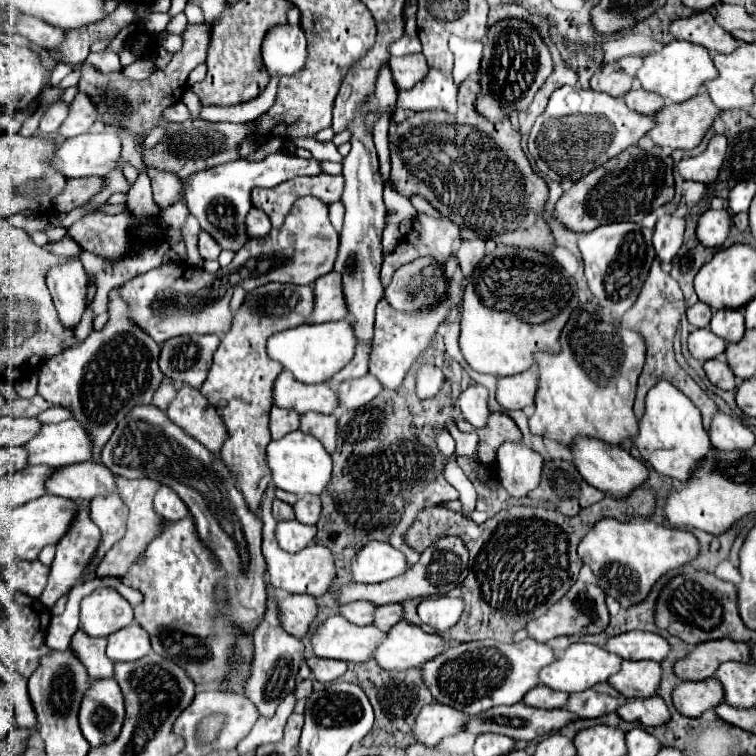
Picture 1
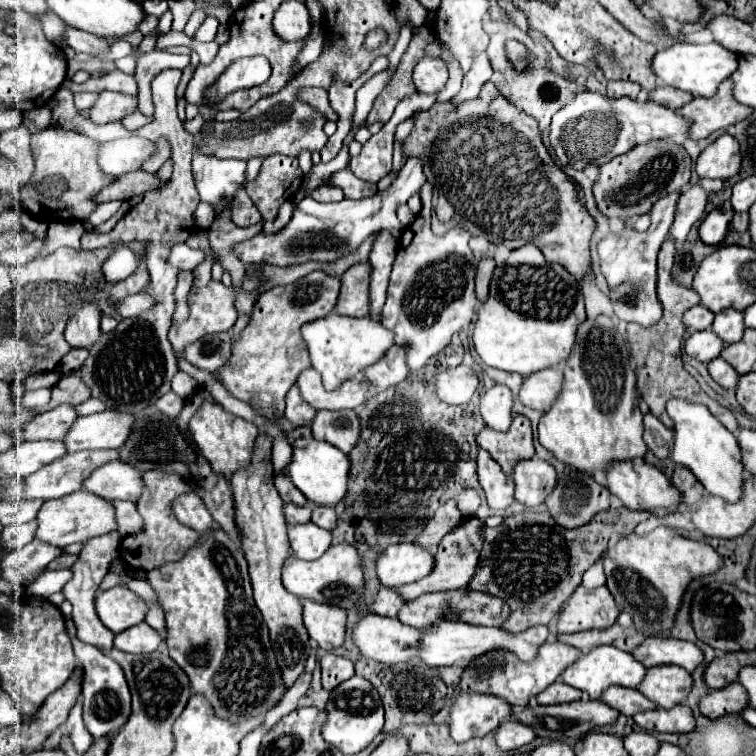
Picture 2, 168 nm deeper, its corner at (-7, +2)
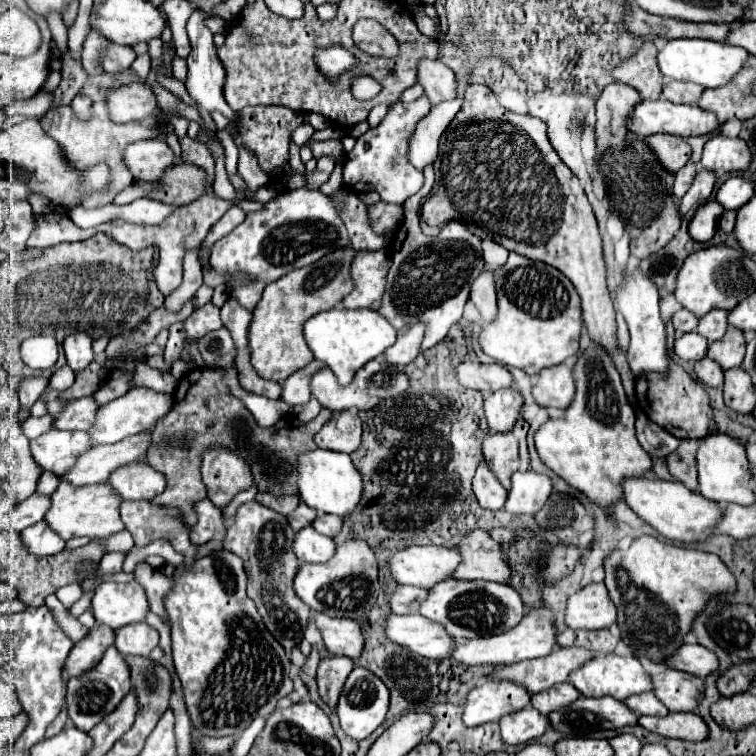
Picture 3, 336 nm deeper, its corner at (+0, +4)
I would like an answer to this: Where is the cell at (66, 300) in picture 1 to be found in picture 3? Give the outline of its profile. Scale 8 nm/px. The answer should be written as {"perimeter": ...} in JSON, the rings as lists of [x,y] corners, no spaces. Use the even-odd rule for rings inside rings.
{"perimeter":[[[69,334],[63,342],[63,350],[67,356],[67,366],[73,372],[81,372],[93,362],[91,338],[87,334]]]}

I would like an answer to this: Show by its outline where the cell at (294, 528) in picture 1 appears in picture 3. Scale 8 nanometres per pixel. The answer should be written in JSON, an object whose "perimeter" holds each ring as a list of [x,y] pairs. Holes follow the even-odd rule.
{"perimeter":[[[307,526],[303,530],[297,532],[297,538],[293,542],[293,550],[297,554],[297,558],[301,562],[327,562],[333,558],[335,554],[335,542],[329,536],[319,534],[317,530],[313,530],[313,526]]]}

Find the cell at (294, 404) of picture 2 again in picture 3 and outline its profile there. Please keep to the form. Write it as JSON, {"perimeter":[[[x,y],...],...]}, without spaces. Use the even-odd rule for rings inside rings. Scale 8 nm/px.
{"perimeter":[[[313,360],[311,364],[307,364],[303,370],[291,374],[285,382],[283,382],[283,392],[281,398],[291,404],[291,406],[299,406],[299,404],[307,404],[311,398],[311,378],[317,370],[321,370],[325,364],[321,364],[319,360]]]}

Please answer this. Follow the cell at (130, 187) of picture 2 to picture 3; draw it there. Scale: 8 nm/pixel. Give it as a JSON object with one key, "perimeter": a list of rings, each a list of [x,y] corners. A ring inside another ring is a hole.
{"perimeter":[[[185,162],[175,164],[173,168],[167,170],[165,178],[159,180],[161,190],[149,194],[149,198],[175,206],[191,204],[205,194],[205,184],[207,184],[205,178],[207,174],[199,166],[185,164]]]}

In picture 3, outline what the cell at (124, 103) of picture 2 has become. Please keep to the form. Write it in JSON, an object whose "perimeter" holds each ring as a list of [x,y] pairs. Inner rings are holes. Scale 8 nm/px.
{"perimeter":[[[143,82],[111,90],[107,94],[107,104],[115,122],[151,122],[161,112],[155,92]]]}

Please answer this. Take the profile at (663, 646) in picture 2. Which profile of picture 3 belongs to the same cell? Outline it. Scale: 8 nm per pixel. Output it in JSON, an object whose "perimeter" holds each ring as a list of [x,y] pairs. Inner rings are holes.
{"perimeter":[[[685,644],[673,658],[665,660],[665,664],[669,668],[683,670],[683,672],[689,672],[693,676],[705,678],[719,668],[719,658],[715,652],[707,650],[701,644]]]}

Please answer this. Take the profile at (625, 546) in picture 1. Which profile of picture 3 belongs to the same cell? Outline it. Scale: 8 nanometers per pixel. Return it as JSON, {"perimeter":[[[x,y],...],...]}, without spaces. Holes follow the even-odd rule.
{"perimeter":[[[641,536],[633,540],[627,550],[611,552],[611,556],[605,560],[605,586],[617,606],[617,624],[623,642],[631,648],[635,656],[649,658],[651,662],[663,662],[685,644],[683,638],[691,632],[693,620],[705,610],[705,604],[711,596],[725,592],[733,594],[737,590],[733,574],[715,554],[683,548],[653,536]]]}

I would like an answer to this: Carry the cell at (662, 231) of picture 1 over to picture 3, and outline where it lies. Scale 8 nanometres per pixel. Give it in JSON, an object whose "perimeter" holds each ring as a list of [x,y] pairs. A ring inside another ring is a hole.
{"perimeter":[[[701,170],[701,172],[697,174],[697,178],[693,180],[689,192],[681,198],[681,206],[679,206],[681,216],[685,216],[687,210],[689,210],[693,204],[701,204],[701,202],[705,202],[705,200],[711,196],[713,186],[715,186],[715,178],[717,178],[717,176],[715,176],[713,170]]]}

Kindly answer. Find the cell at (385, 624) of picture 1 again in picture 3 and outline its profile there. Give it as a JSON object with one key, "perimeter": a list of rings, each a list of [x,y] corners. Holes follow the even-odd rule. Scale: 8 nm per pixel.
{"perimeter":[[[445,580],[429,590],[429,598],[421,604],[419,614],[433,622],[441,622],[449,630],[449,636],[461,640],[495,636],[515,628],[525,616],[525,606],[519,592],[511,586],[487,580]]]}

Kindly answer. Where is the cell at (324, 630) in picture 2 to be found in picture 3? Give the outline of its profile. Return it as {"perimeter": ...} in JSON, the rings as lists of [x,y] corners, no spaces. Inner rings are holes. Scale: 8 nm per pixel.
{"perimeter":[[[315,614],[315,622],[321,630],[323,642],[331,654],[349,656],[353,660],[361,658],[363,652],[363,632],[361,626],[351,618],[329,618],[327,614]]]}

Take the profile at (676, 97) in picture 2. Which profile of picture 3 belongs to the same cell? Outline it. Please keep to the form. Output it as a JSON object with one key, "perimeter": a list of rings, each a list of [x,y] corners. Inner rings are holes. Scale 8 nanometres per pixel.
{"perimeter":[[[665,82],[663,86],[663,98],[669,102],[677,102],[677,104],[697,104],[701,94],[705,88],[697,86],[697,84],[689,84],[689,82]]]}

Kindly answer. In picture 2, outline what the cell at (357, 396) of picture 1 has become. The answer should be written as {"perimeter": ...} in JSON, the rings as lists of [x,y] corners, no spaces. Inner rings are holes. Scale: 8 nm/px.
{"perimeter":[[[392,346],[378,362],[370,364],[362,374],[376,392],[400,384],[408,376],[408,368],[404,364],[404,350]]]}

